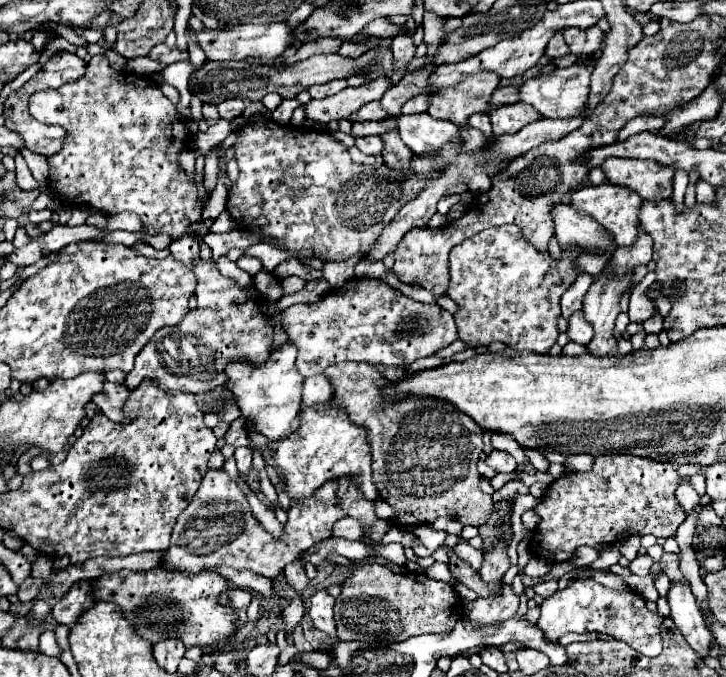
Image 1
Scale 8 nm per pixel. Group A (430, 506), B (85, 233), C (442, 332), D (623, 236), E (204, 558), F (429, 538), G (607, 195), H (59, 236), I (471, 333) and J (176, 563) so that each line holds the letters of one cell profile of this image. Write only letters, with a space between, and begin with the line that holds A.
A
B H
C
D G
E J
F
I

